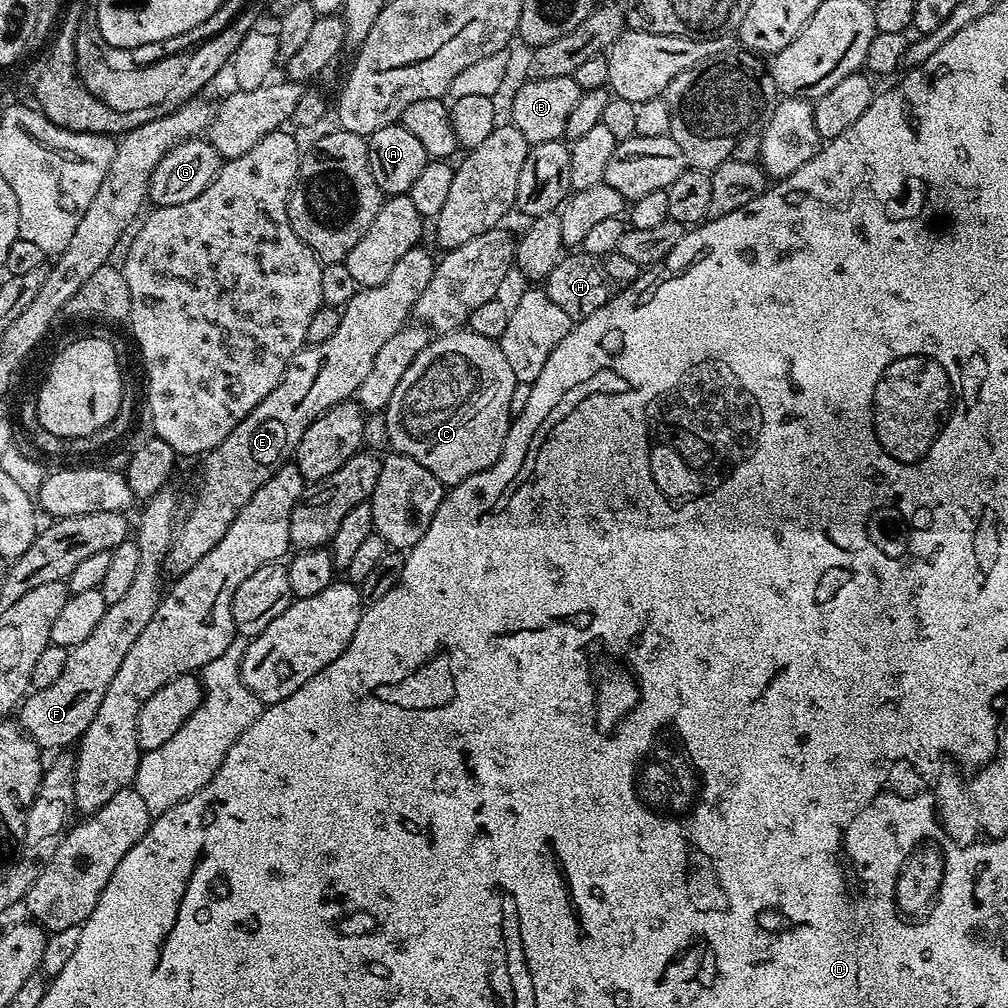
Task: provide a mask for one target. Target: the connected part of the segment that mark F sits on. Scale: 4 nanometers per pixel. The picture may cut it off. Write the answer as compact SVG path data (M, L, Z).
M172 490L159 492L157 496L147 501L143 508L140 525L137 528L135 525L134 528L134 539L142 554L142 562L138 566L134 586L130 586L130 594L110 604L102 622L94 626L94 634L90 634L86 642L69 651L66 667L55 680L54 686L37 688L29 692L18 709L18 723L21 729L41 750L67 749L64 748L67 744L75 745L84 735L102 706L102 698L106 698L106 690L110 690L110 682L114 682L114 674L118 674L118 666L122 666L122 658L126 658L138 634L146 630L150 618L154 618L154 610L160 604L162 595L160 568L162 572L162 561L168 555L174 529L178 524L176 496Z

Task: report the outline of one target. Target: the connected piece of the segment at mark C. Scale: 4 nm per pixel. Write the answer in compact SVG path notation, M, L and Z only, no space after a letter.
M471 330L446 332L429 339L428 345L422 350L422 354L418 354L418 358L414 358L414 362L410 362L406 374L402 374L402 382L398 382L398 387L394 389L394 398L390 398L388 407L383 412L386 418L387 433L389 434L388 443L391 451L414 458L414 462L426 466L426 470L430 470L430 474L434 474L434 478L438 478L438 482L442 485L461 484L466 478L470 478L474 474L494 466L494 462L498 462L508 437L508 427L512 425L514 419L510 414L510 397L514 394L516 386L514 370L510 370L510 365L506 363L506 354L502 354L497 341L482 338L482 334L474 334Z

